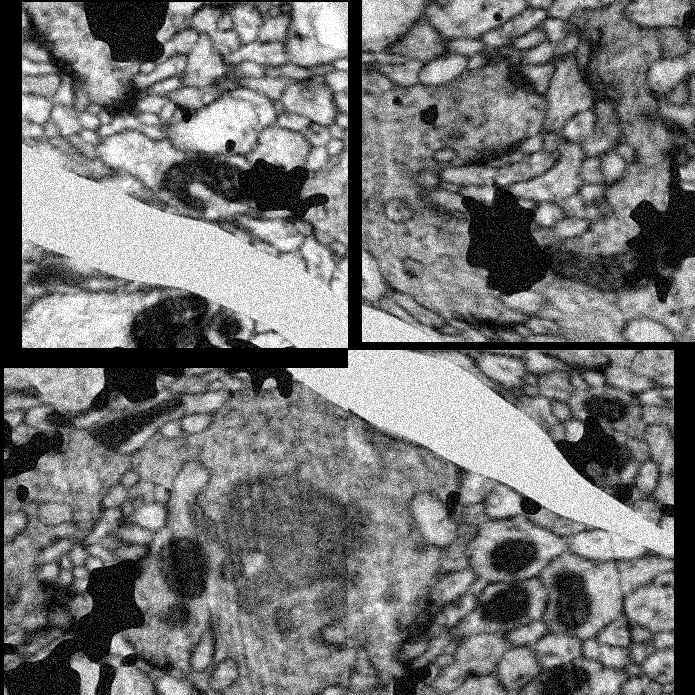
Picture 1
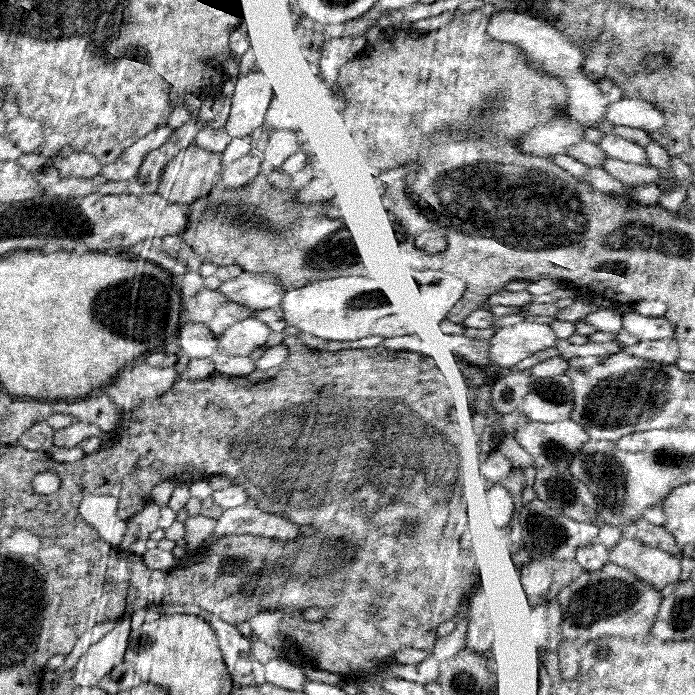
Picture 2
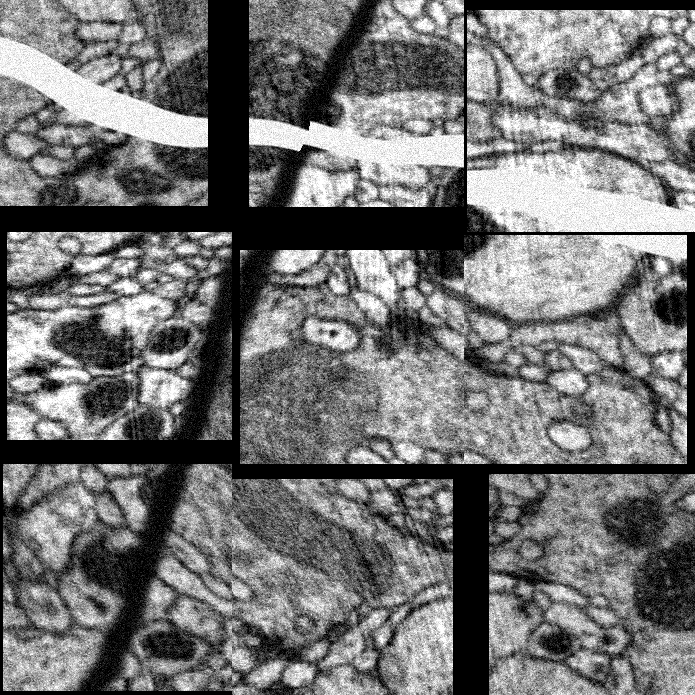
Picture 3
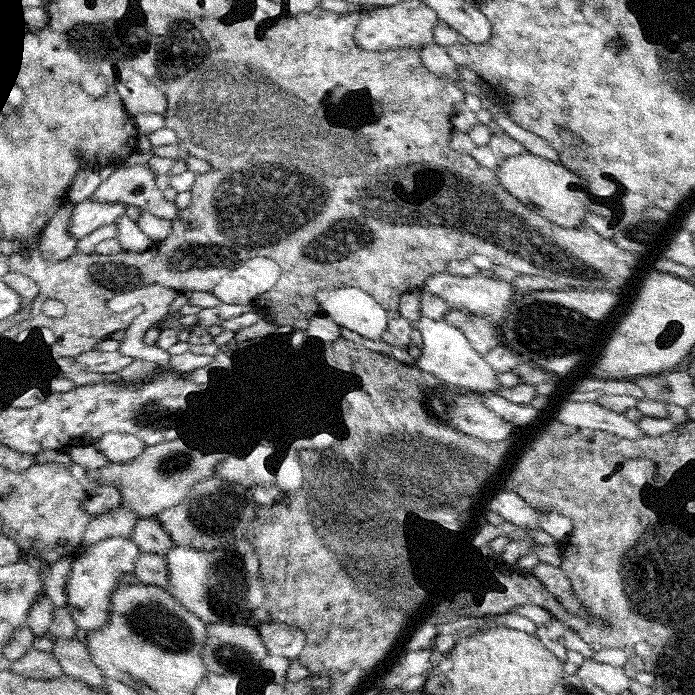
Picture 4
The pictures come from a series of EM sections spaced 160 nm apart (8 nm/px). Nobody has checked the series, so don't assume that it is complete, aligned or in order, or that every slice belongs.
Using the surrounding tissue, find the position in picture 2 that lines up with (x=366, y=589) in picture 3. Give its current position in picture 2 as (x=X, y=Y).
(x=247, y=608)

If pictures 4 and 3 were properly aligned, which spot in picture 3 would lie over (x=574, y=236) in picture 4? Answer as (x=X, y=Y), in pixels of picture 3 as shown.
(x=496, y=107)

